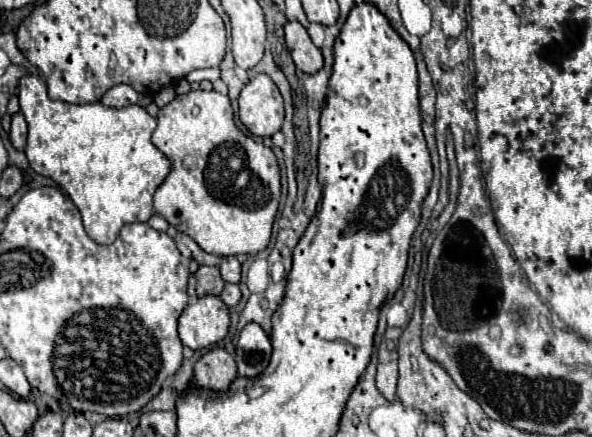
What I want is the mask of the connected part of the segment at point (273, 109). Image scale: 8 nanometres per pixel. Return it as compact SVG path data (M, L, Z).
M268 75L250 79L238 99L238 117L256 137L272 137L284 121L284 103L278 87Z

